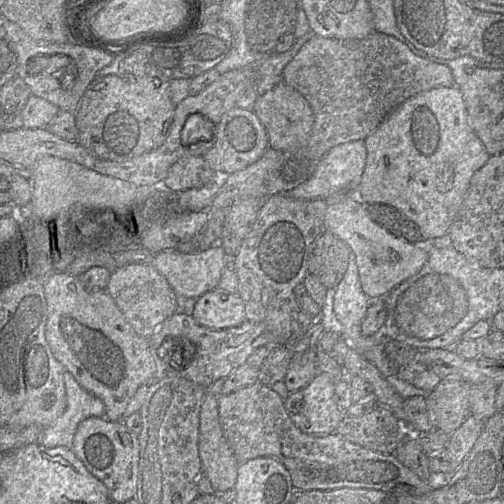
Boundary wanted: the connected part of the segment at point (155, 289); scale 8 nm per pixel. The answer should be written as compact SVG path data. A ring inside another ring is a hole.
M128 264L111 272L106 288L135 332L149 339L166 318L178 311L177 295L152 265Z

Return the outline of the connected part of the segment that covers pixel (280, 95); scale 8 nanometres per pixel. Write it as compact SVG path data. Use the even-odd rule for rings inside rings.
M283 82L259 96L253 106L269 138L269 147L281 152L294 152L306 145L314 123L314 113L308 101Z

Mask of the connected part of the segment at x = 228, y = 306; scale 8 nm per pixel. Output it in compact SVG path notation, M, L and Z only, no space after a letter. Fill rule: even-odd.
M218 287L197 299L192 316L200 325L215 330L236 327L246 321L245 306L239 294Z

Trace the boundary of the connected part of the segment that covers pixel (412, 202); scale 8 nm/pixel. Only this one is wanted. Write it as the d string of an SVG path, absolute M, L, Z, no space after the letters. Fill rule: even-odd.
M458 86L434 87L418 93L396 107L364 139L366 163L356 196L364 204L390 205L415 222L423 239L446 235L467 193L472 175L490 158L468 123L468 114Z

